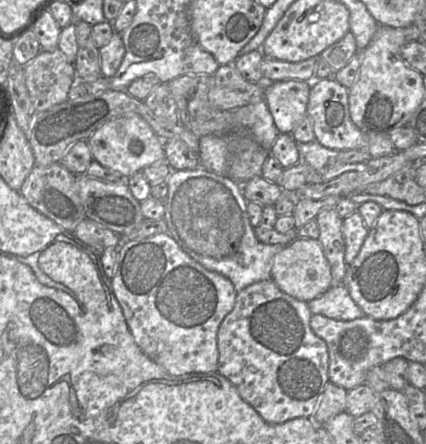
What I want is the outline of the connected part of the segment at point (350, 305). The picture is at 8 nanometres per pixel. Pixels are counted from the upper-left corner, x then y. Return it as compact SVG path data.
M342 285L331 286L324 294L307 304L312 314L319 314L335 320L351 321L365 317L364 312Z

